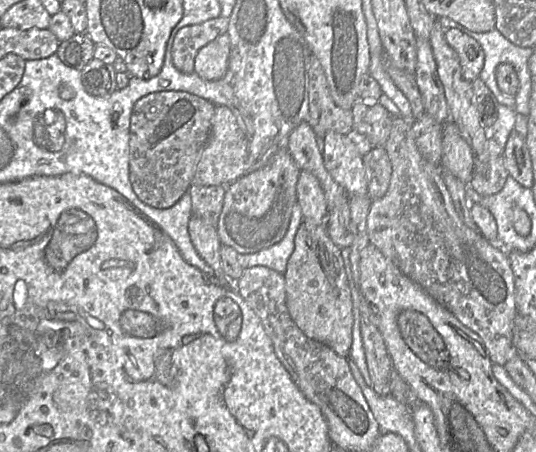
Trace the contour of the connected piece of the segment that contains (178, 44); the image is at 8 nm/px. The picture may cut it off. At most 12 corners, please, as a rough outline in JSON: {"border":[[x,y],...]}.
{"border":[[219,16],[180,28],[171,45],[175,68],[192,73],[198,51],[227,33]]}

